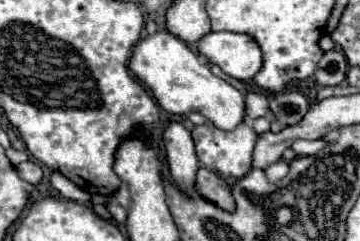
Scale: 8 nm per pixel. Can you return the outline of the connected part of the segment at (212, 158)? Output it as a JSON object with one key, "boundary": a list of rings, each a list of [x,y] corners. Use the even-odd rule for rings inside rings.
{"boundary":[[[206,122],[202,126],[194,126],[192,140],[196,144],[198,160],[206,168],[216,170],[222,178],[242,178],[252,168],[250,160],[252,160],[252,150],[254,150],[254,142],[256,142],[256,132],[252,128],[248,128],[244,122],[230,132],[216,128],[212,122]]]}

